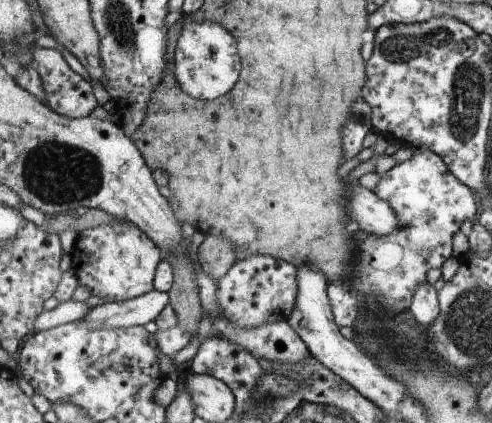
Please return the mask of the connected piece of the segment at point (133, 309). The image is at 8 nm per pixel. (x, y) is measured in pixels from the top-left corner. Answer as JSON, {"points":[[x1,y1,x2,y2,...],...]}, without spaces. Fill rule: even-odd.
{"points":[[155,290,126,302,105,302,91,309,84,320,91,329,143,326,155,321,168,305,170,305,170,294]]}

